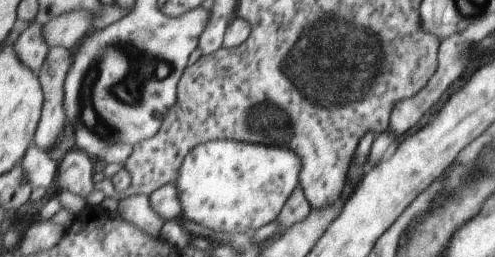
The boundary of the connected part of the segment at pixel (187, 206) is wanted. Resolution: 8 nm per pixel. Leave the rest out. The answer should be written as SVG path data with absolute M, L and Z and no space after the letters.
M211 140L200 144L184 160L176 181L184 208L183 220L191 220L221 234L248 234L278 219L300 183L303 159L288 146L240 140Z

